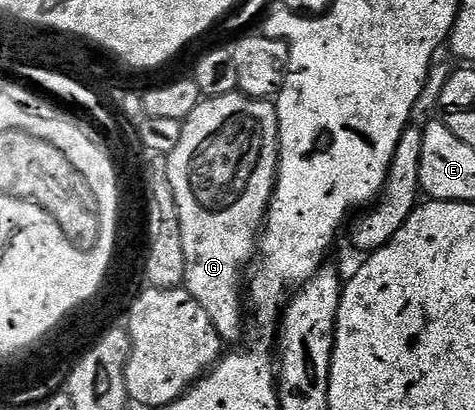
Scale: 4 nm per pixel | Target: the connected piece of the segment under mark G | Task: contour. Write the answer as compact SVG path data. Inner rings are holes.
M238 90L202 99L201 104L191 110L181 129L183 135L179 137L179 146L175 146L175 150L171 150L165 160L165 173L171 194L175 194L179 230L183 234L183 287L189 291L191 298L195 298L195 302L199 302L199 306L203 306L203 310L207 310L207 318L211 318L222 341L229 342L241 336L243 269L252 265L258 255L265 213L269 210L273 187L277 184L277 109L270 101L244 96Z

